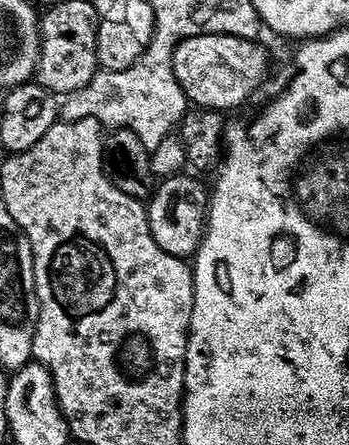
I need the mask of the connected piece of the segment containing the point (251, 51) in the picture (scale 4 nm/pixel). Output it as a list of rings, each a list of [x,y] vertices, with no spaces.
[[[198,34],[179,42],[171,67],[192,107],[228,112],[249,101],[251,93],[266,80],[267,50],[247,36]]]

